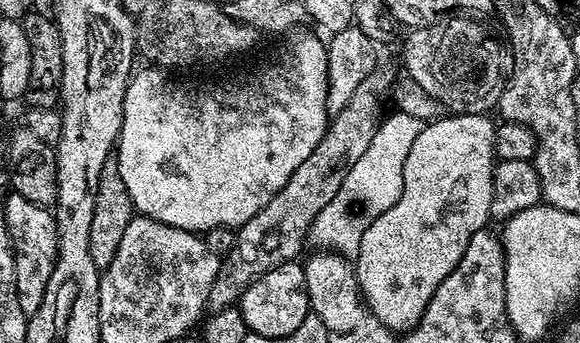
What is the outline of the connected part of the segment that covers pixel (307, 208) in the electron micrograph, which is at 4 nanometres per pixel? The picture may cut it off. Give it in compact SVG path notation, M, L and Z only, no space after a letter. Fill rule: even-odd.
M376 67L367 75L357 91L353 92L348 105L334 114L313 155L309 155L309 159L305 159L305 163L293 171L289 183L285 183L285 187L281 187L281 191L277 191L277 195L273 195L273 199L269 199L269 203L265 203L265 207L253 215L253 219L238 226L235 246L220 260L217 279L213 279L213 287L209 287L208 310L235 305L258 277L298 258L298 253L303 249L303 240L308 240L315 217L321 215L337 191L341 191L349 167L353 167L353 163L365 155L369 143L373 143L373 135L379 129L384 112L383 100L388 100L396 78L395 73L391 74L382 67Z

